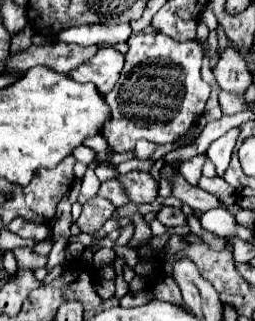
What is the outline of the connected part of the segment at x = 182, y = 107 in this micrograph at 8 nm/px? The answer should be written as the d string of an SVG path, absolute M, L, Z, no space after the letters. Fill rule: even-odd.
M133 33L127 39L129 51L125 65L115 87L105 95L111 119L103 125L101 133L115 153L133 151L139 139L155 145L171 143L187 135L191 125L197 123L205 111L211 87L201 79L203 47L199 41L175 43L159 33Z

